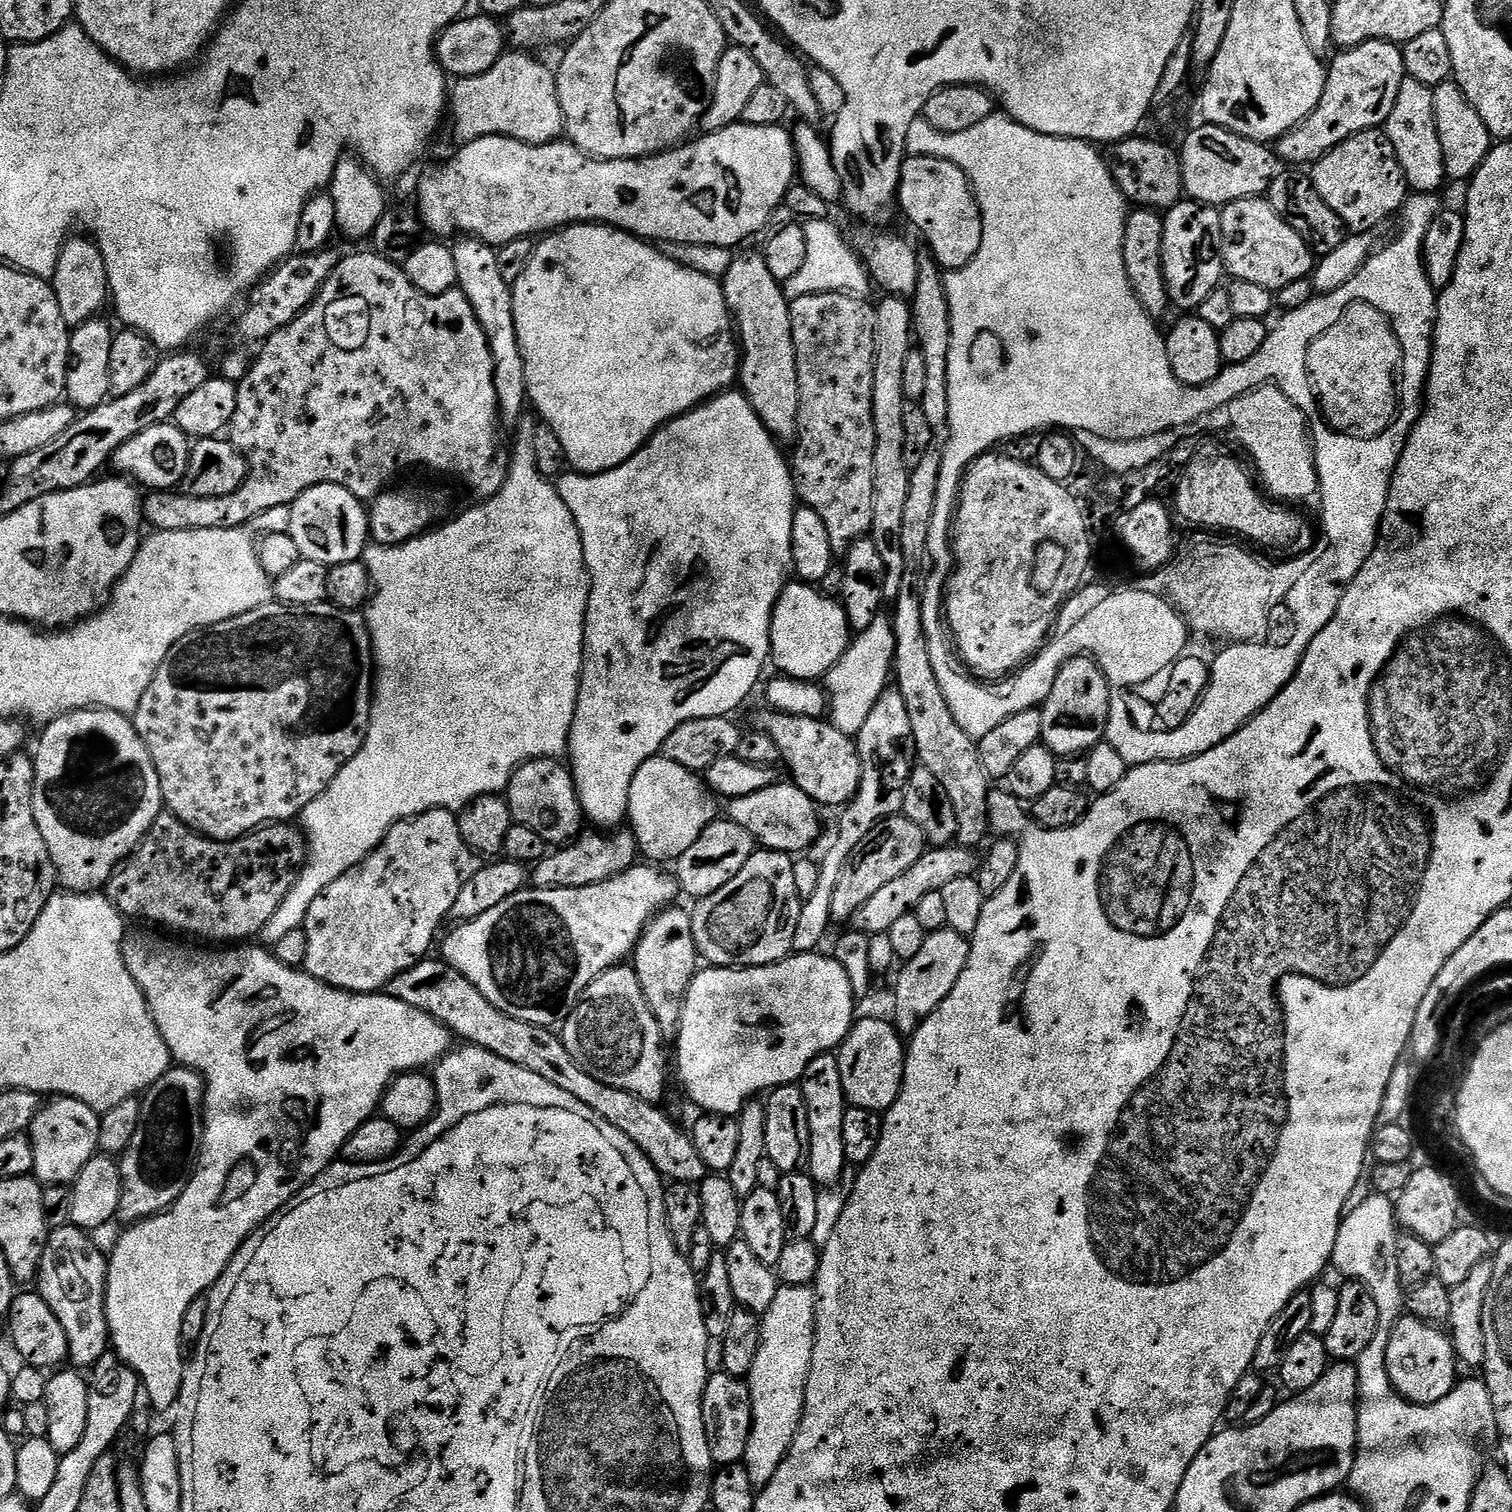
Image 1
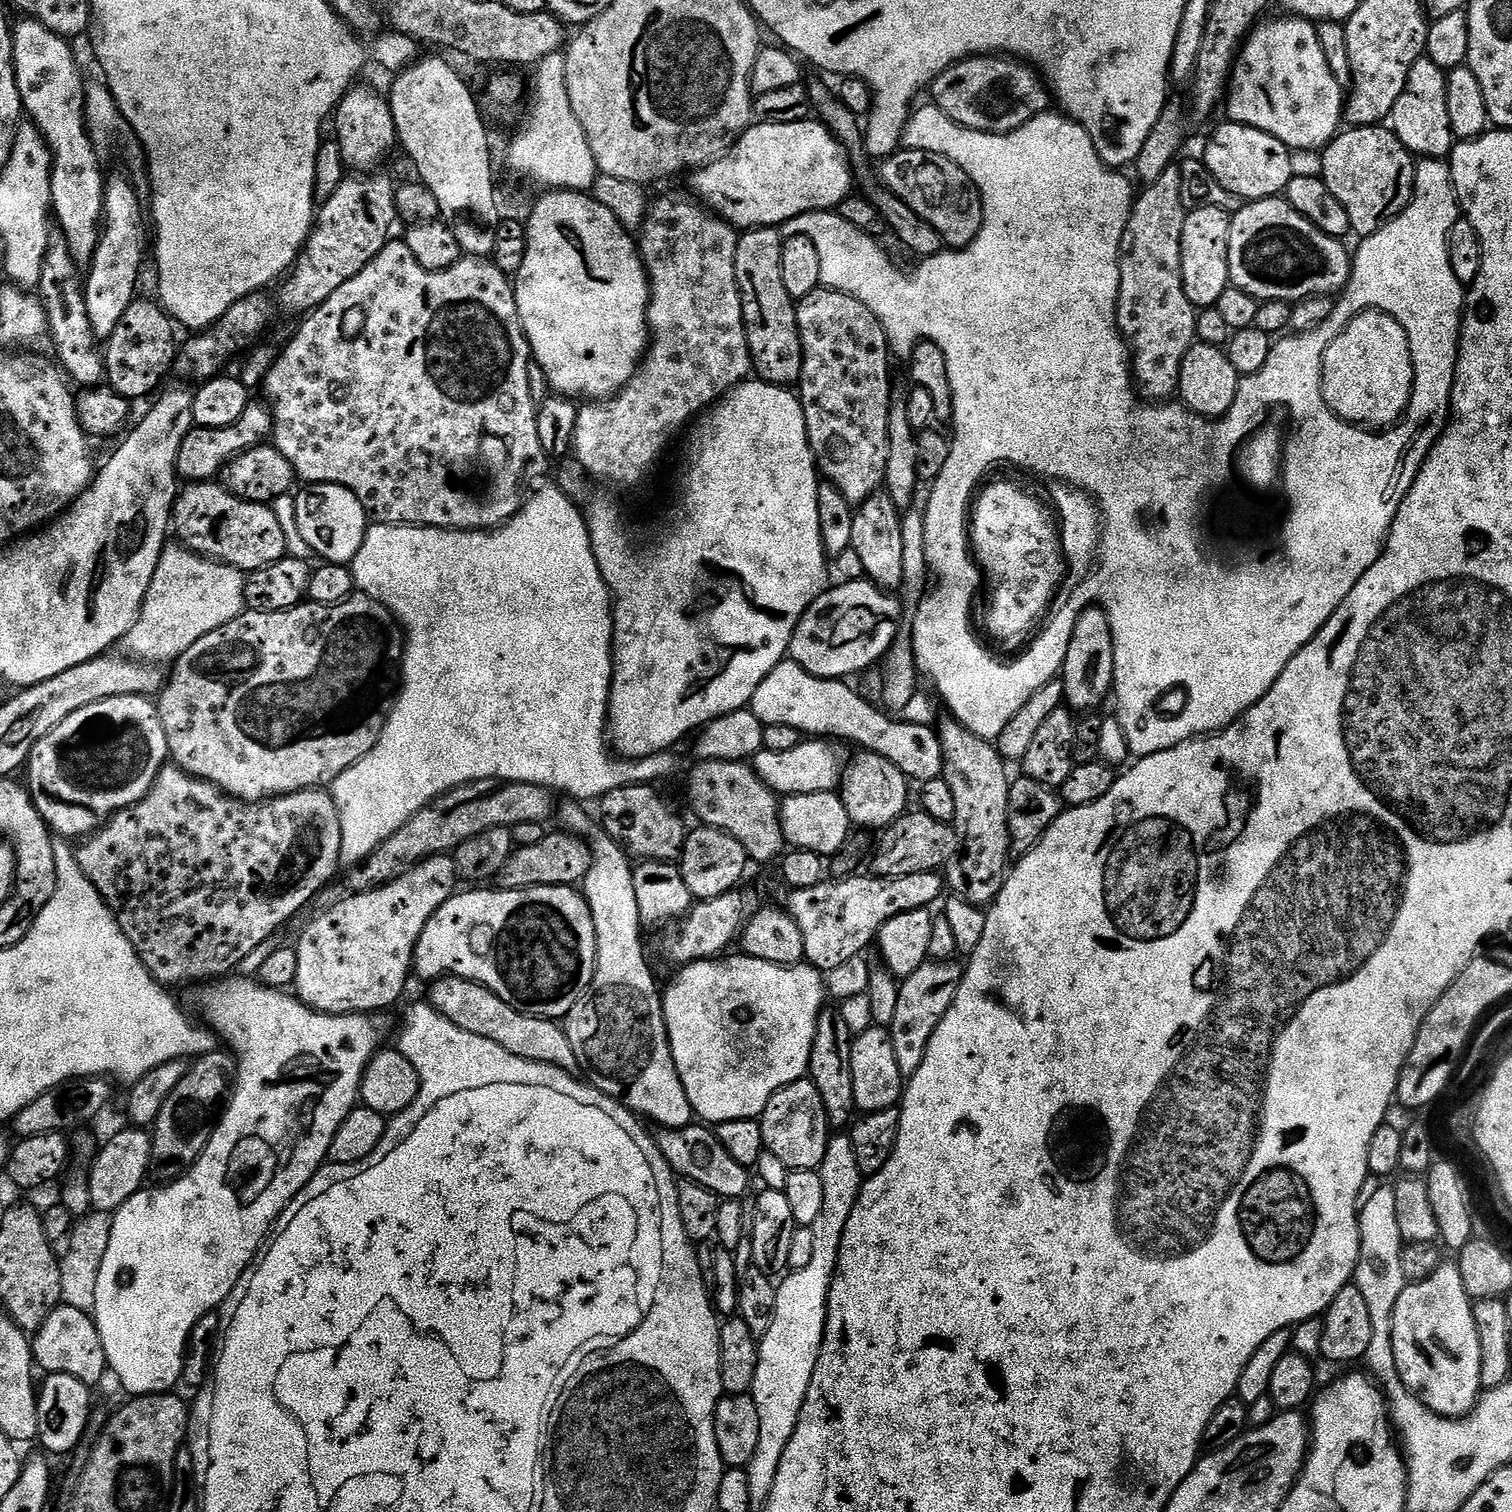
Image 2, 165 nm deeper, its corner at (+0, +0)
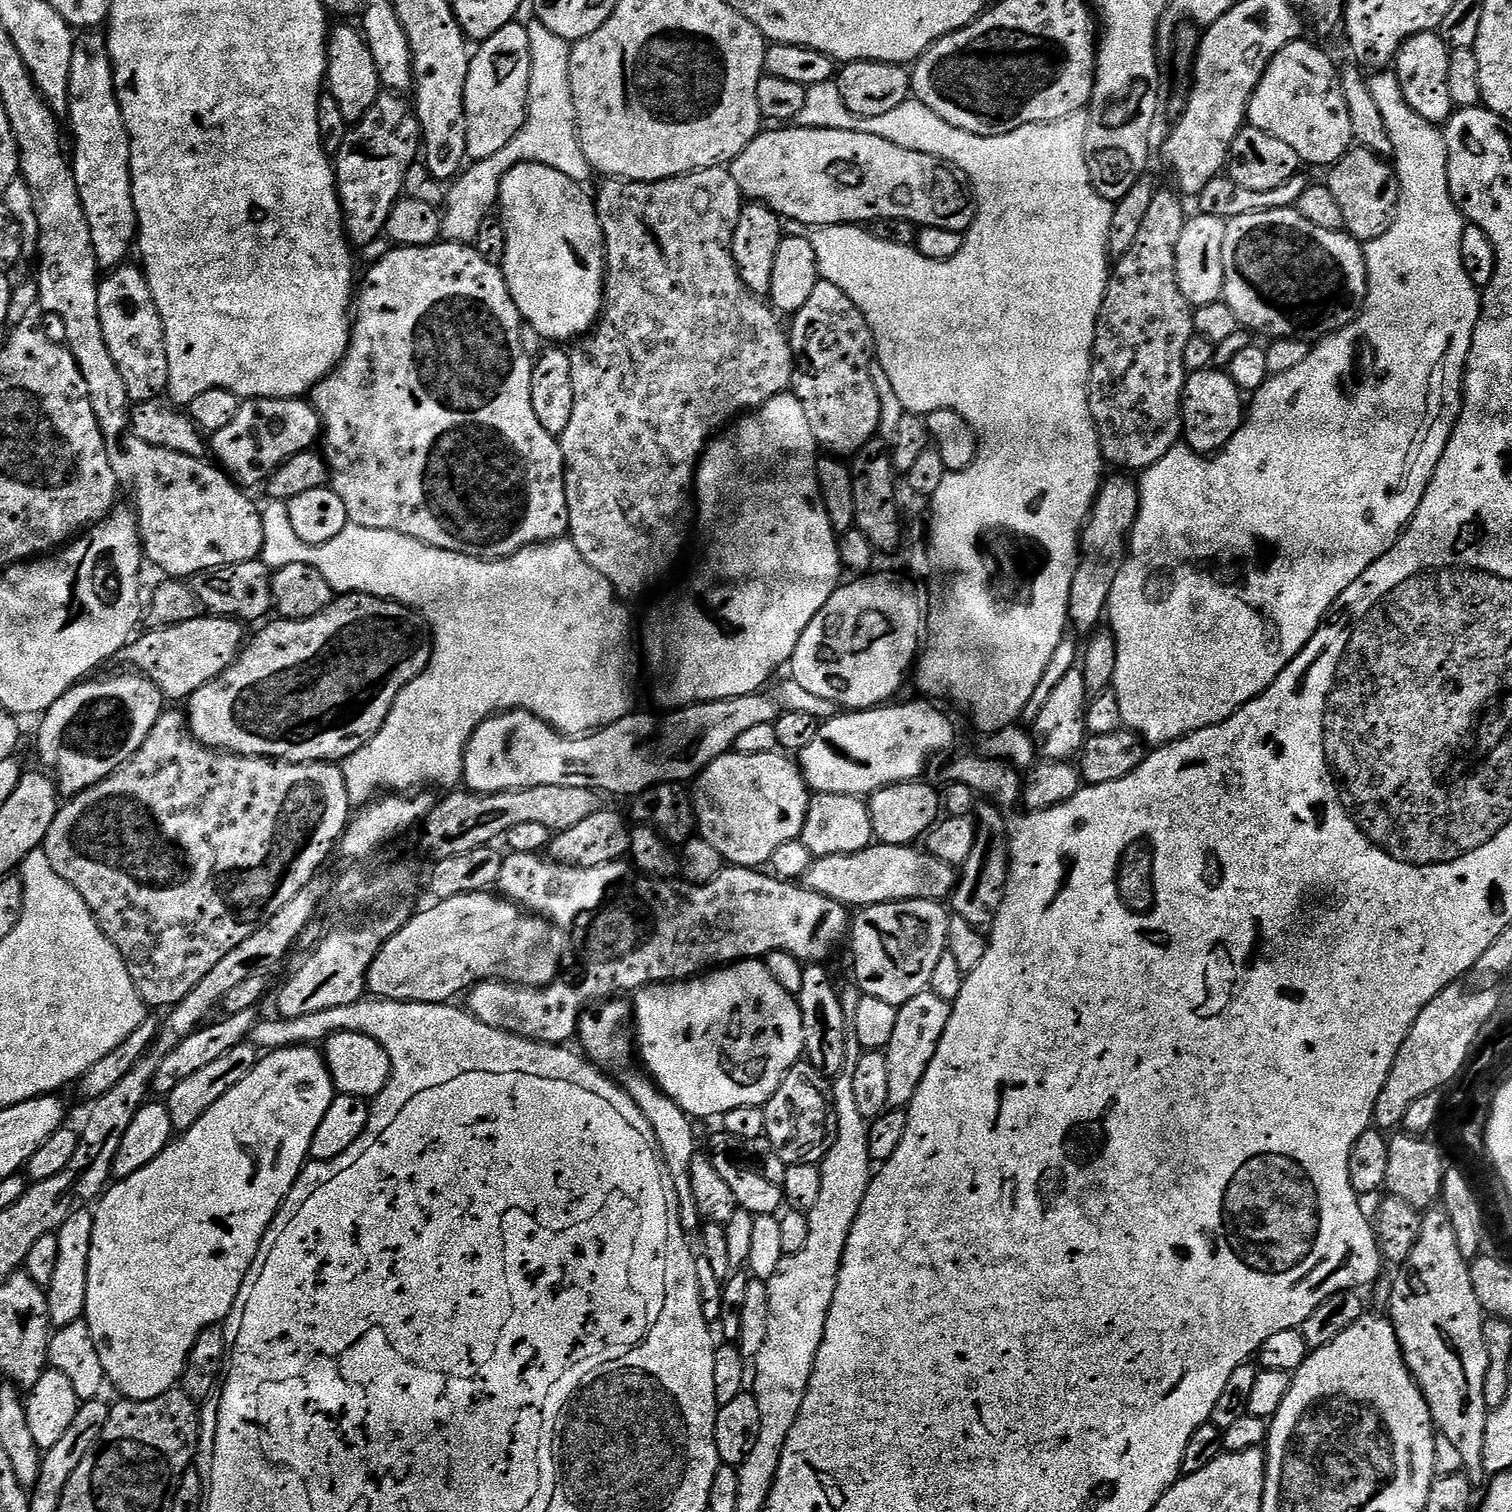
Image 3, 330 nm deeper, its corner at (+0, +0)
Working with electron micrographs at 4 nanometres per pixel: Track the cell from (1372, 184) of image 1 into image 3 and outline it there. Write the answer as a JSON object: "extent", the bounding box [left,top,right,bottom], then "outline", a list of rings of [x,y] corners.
{"extent":[1326,146,1400,242],"outline":[[[1356,146],[1348,151],[1338,163],[1331,165],[1329,172],[1332,173],[1326,177],[1326,183],[1330,194],[1334,194],[1339,208],[1342,209],[1342,218],[1348,235],[1361,242],[1382,238],[1382,234],[1390,230],[1396,217],[1396,207],[1400,205],[1400,181],[1395,167],[1389,161],[1387,164],[1375,151]]]}

